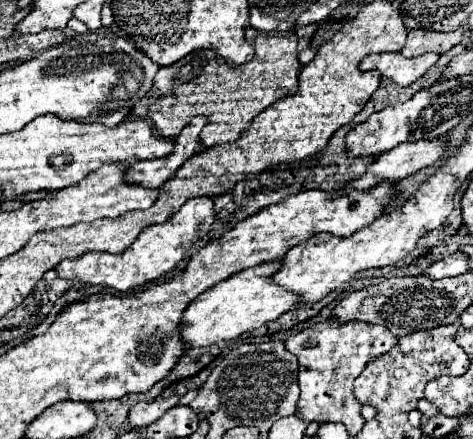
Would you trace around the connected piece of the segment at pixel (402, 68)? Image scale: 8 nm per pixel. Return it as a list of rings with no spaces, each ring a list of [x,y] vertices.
[[[401,52],[395,54],[371,54],[361,62],[361,70],[377,70],[381,76],[397,82],[399,86],[409,86],[421,78],[435,62],[439,54],[423,54],[417,58],[405,58]]]

